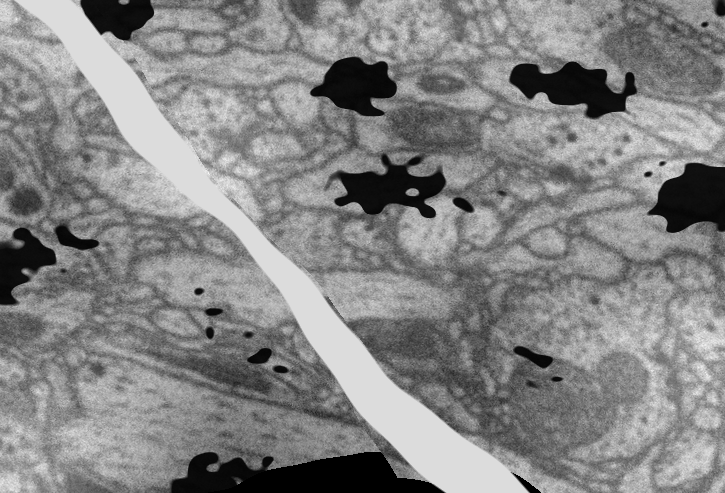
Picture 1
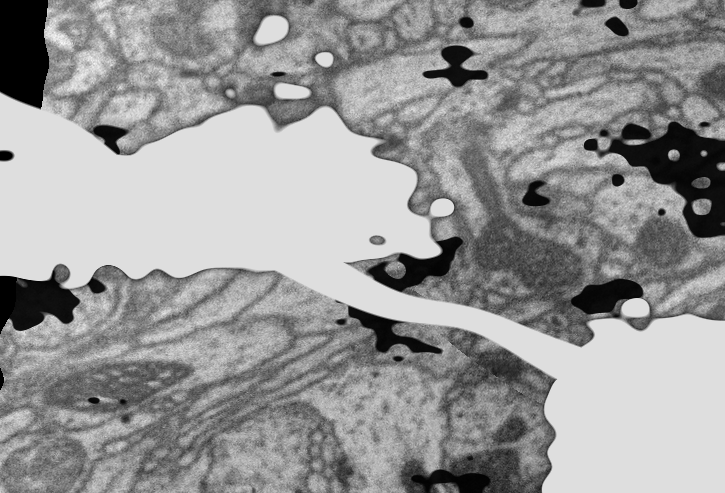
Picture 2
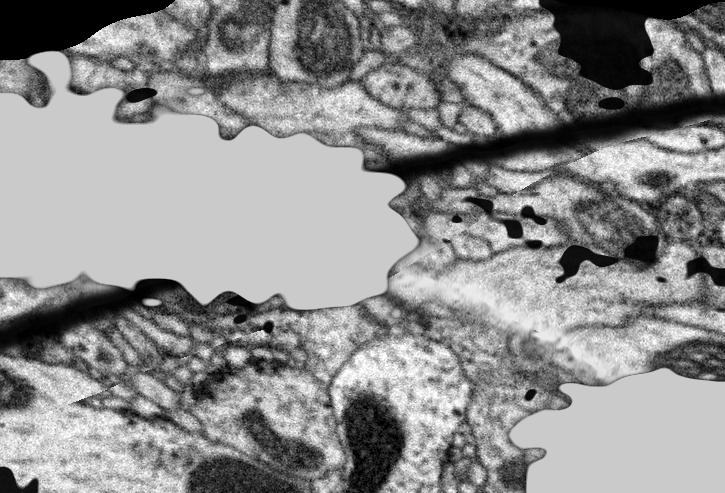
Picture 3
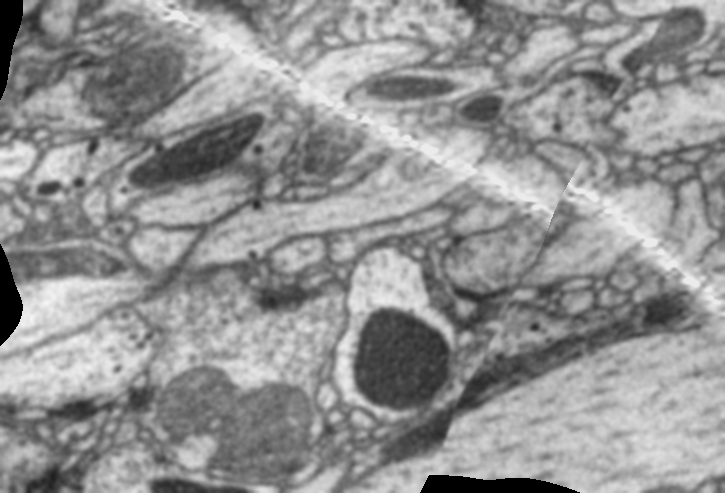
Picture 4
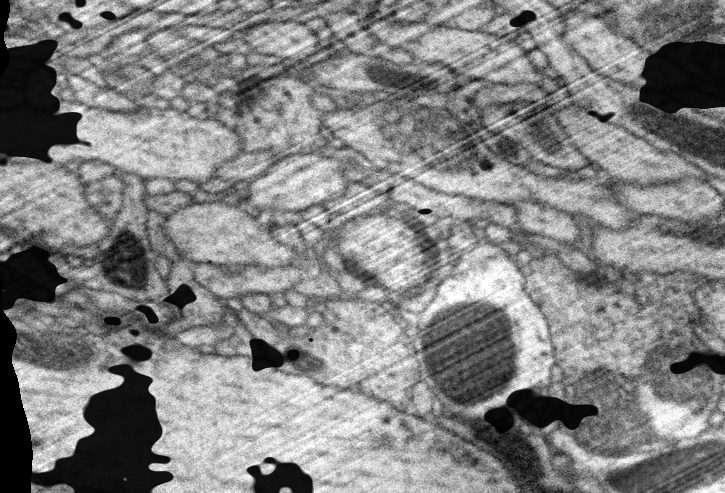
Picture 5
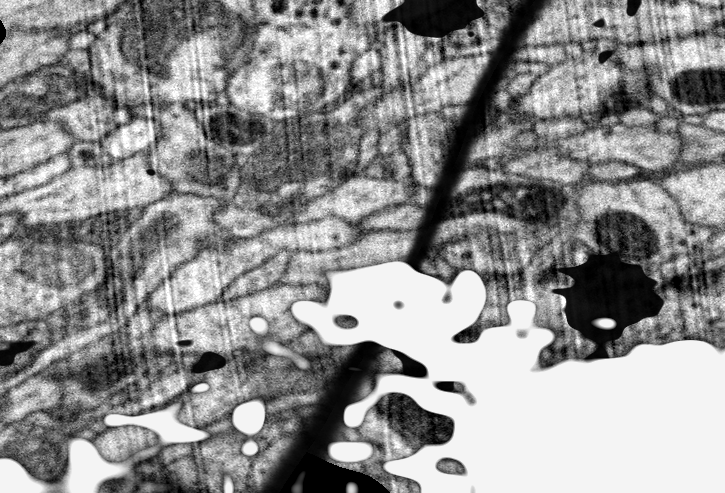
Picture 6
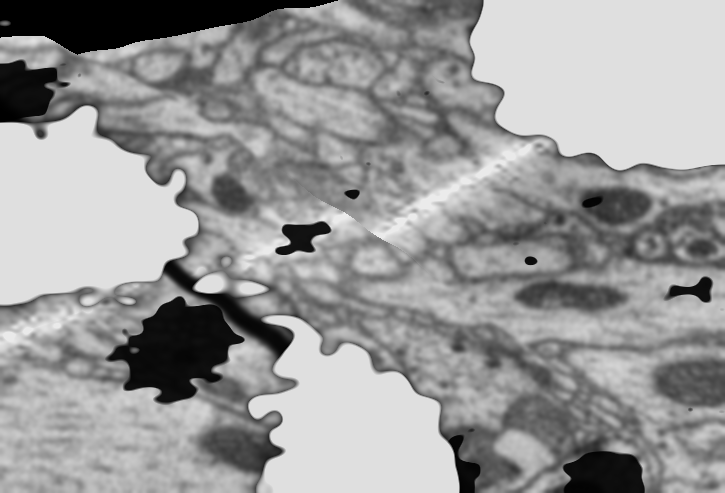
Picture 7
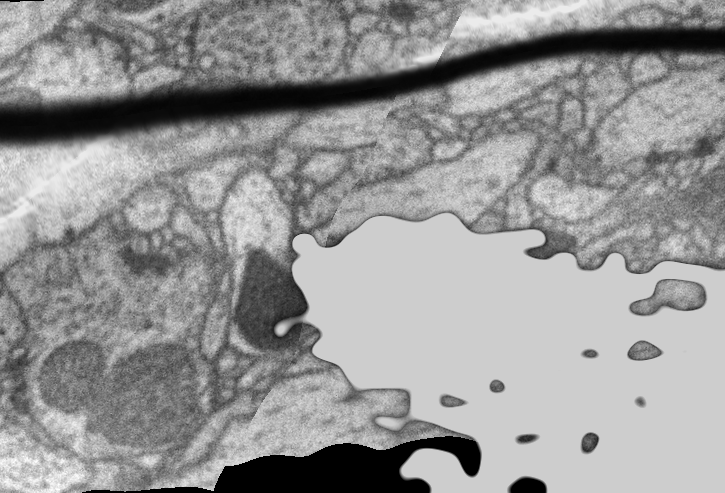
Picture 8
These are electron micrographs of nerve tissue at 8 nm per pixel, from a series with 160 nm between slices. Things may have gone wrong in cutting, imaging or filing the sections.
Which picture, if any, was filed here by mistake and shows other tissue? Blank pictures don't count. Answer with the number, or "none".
none

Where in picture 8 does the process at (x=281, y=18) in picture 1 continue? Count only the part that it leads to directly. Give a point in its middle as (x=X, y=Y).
(x=371, y=47)

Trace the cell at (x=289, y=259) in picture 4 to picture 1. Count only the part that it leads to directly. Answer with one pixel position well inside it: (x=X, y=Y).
(x=551, y=242)

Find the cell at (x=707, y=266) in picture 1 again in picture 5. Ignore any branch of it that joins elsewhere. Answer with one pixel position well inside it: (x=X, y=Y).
(x=690, y=200)

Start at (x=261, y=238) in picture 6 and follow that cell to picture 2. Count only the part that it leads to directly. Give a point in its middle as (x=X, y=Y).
(x=222, y=308)

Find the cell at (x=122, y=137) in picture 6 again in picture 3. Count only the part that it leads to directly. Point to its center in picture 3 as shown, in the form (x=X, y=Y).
(x=685, y=139)

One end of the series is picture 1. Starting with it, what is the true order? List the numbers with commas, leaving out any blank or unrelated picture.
1, 8, 4, 5, 7, 3, 2, 6

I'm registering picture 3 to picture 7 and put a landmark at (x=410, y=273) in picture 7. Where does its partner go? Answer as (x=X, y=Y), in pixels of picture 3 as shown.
(x=483, y=276)

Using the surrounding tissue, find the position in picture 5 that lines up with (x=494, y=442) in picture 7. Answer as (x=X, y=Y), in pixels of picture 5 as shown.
(x=632, y=402)

